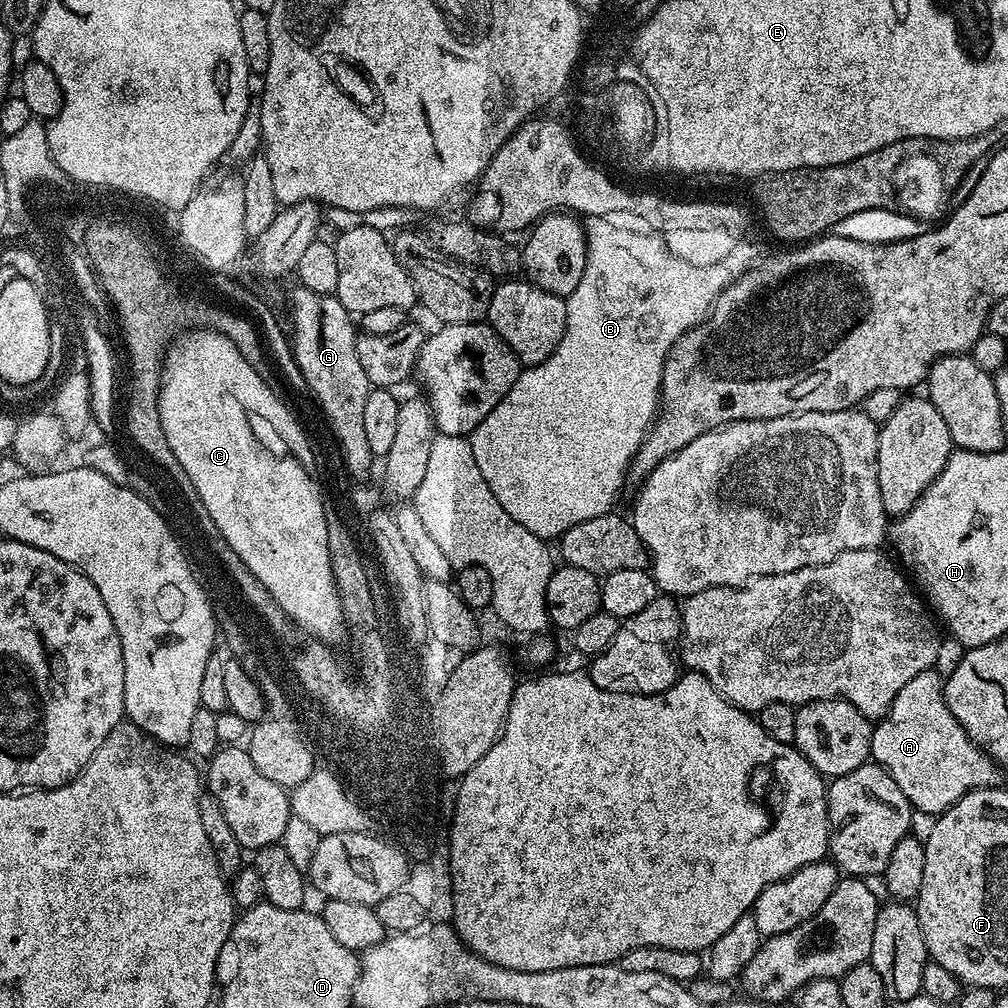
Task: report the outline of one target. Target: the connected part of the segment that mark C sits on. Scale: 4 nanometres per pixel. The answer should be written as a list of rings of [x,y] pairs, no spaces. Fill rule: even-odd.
[[[189,331],[187,335],[176,341],[173,347],[168,349],[162,363],[160,374],[160,386],[164,390],[164,400],[160,400],[160,412],[164,412],[164,432],[168,432],[168,440],[172,440],[172,448],[176,448],[178,466],[183,468],[193,483],[197,496],[209,512],[214,526],[221,532],[234,554],[246,562],[250,574],[257,579],[262,587],[271,594],[278,606],[285,611],[286,616],[293,625],[305,628],[312,637],[320,642],[333,642],[344,638],[344,611],[340,605],[340,595],[336,589],[336,579],[332,573],[332,560],[327,544],[327,511],[324,506],[324,496],[320,493],[320,484],[316,481],[316,460],[312,457],[312,448],[308,445],[308,436],[304,433],[302,425],[296,421],[296,416],[280,401],[280,396],[271,387],[269,381],[258,376],[257,370],[242,358],[238,347],[228,337],[220,333],[209,331]]]

